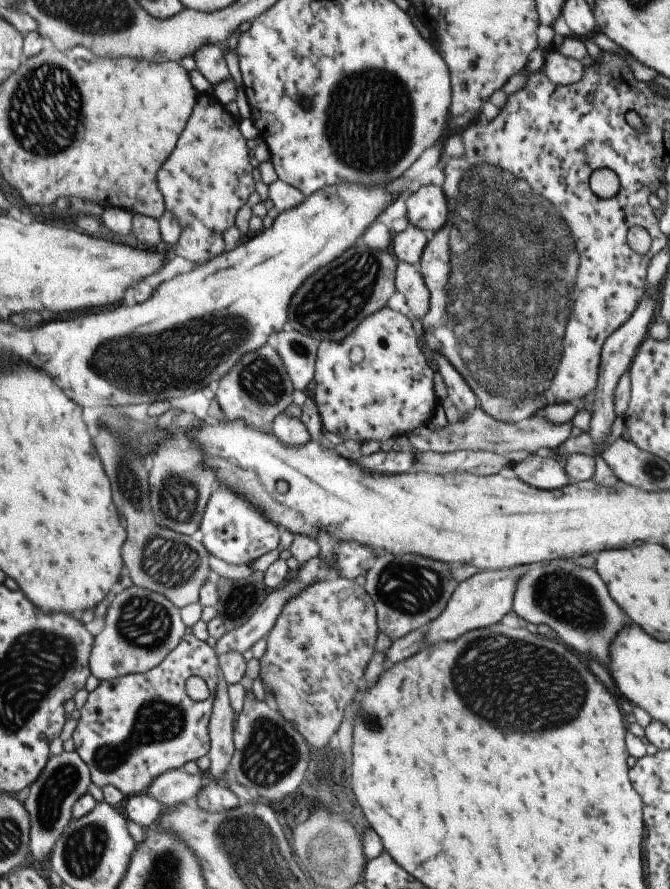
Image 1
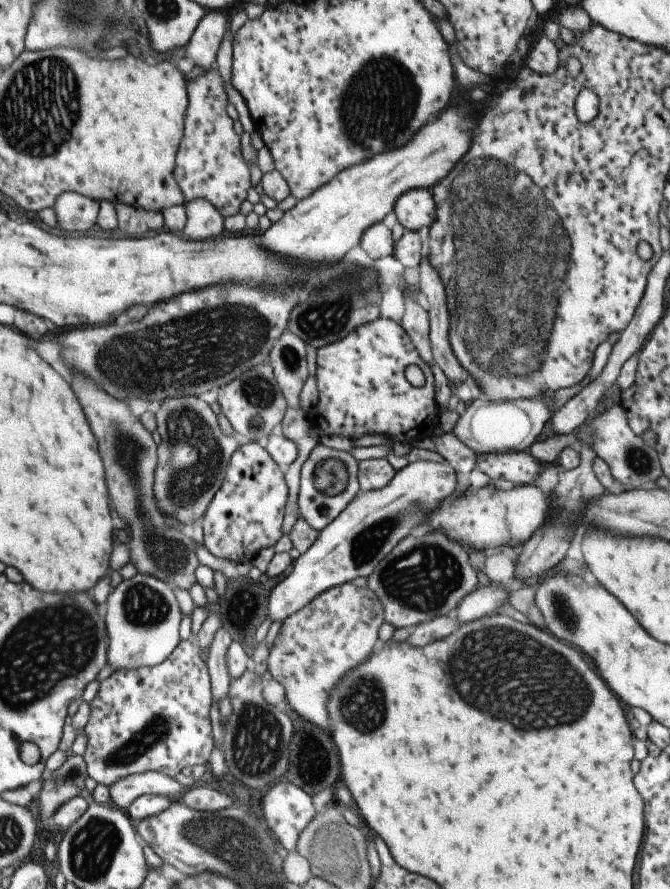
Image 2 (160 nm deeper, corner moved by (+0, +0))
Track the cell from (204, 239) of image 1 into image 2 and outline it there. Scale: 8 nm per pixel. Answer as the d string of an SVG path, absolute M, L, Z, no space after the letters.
M194 198L183 205L186 212L182 228L184 239L205 240L221 235L224 218L208 200Z

